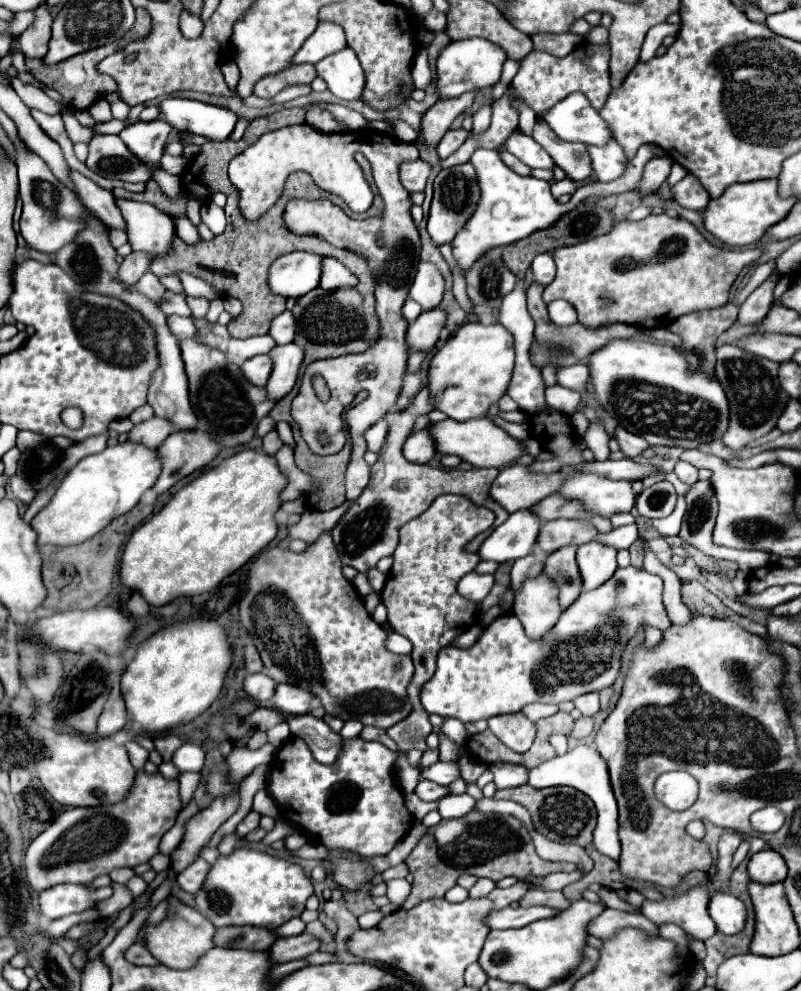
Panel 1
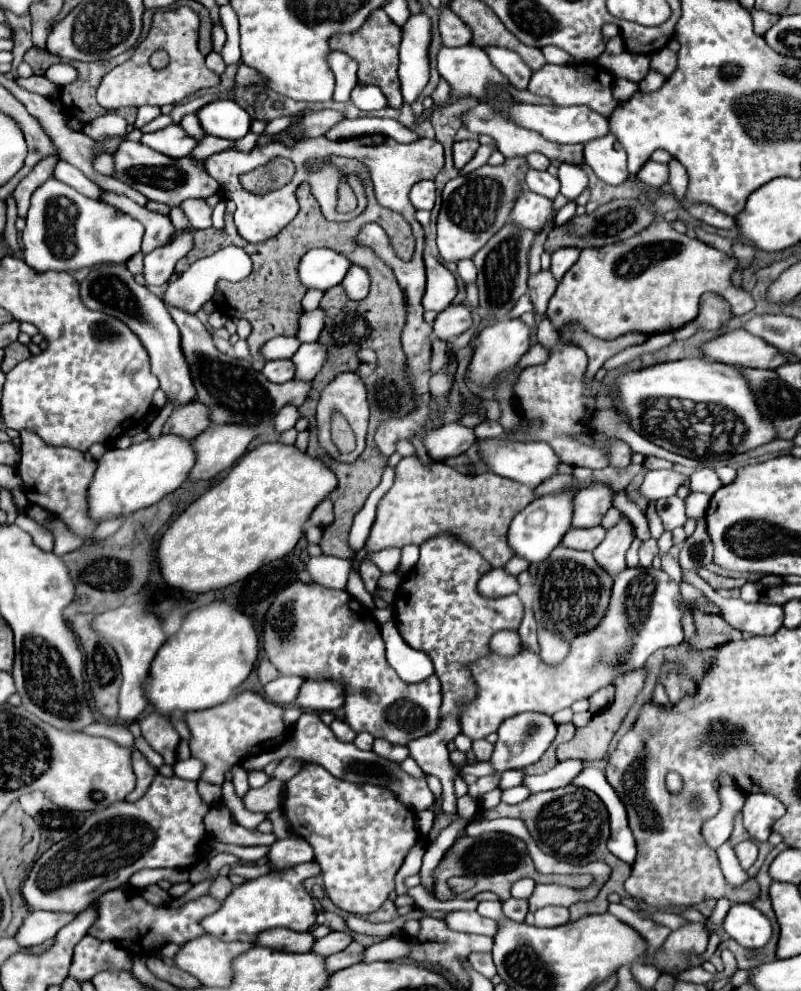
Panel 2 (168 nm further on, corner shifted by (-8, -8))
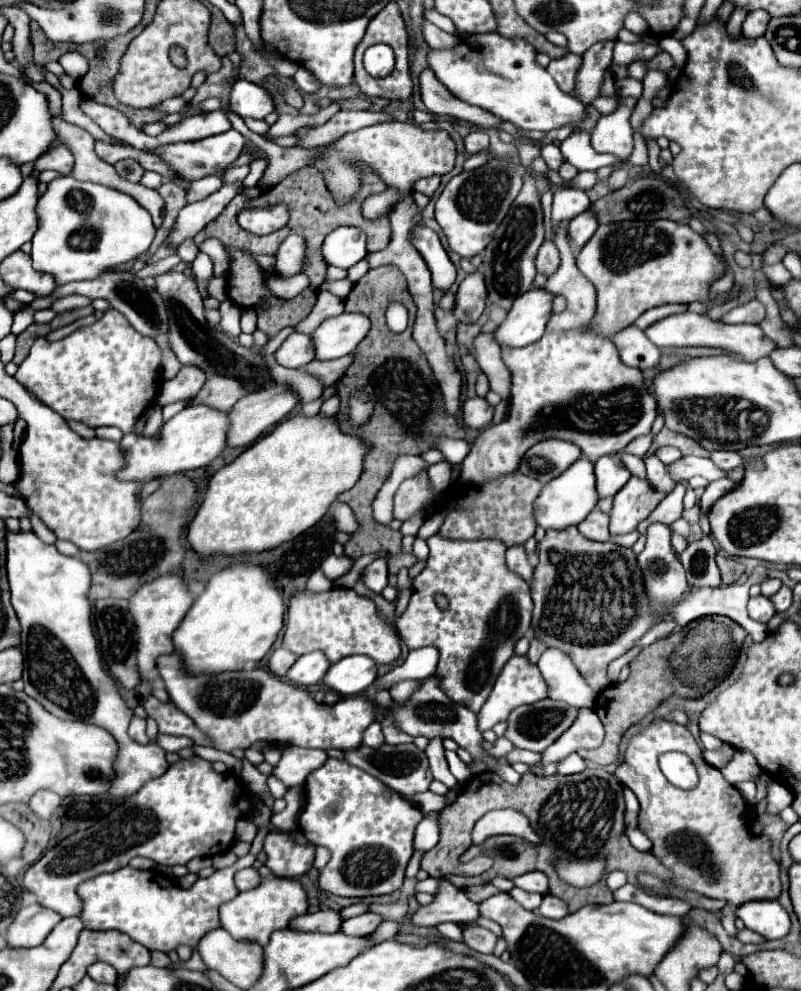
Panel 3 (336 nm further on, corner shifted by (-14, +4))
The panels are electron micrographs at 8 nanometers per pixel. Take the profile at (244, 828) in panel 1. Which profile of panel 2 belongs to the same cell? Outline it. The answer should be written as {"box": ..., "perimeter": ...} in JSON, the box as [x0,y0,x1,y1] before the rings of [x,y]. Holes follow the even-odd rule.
{"box":[204,806,276,846],"perimeter":[[[212,806],[206,814],[204,824],[209,836],[224,844],[236,846],[270,846],[276,842],[274,834],[260,834],[258,830],[246,830],[232,822],[231,813],[226,806]]]}

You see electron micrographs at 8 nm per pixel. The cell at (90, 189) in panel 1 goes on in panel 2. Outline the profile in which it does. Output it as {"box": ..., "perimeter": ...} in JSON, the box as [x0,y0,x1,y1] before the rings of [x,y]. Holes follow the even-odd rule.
{"box":[54,160,100,198],"perimeter":[[[58,160],[56,162],[56,166],[54,166],[54,178],[56,180],[62,180],[64,184],[68,184],[68,186],[72,186],[74,190],[78,190],[78,192],[82,192],[84,196],[88,196],[88,198],[100,198],[98,194],[98,186],[94,186],[94,182],[92,180],[88,180],[78,168],[74,168],[72,164],[68,164],[68,162],[64,162],[64,160]]]}

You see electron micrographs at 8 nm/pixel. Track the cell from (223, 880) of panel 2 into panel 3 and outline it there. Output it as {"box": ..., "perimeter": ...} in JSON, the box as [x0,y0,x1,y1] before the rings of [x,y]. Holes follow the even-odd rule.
{"box":[234,868,262,890],"perimeter":[[[254,868],[240,870],[240,872],[236,872],[236,876],[234,876],[234,882],[236,882],[236,888],[238,888],[238,890],[250,890],[250,888],[258,886],[260,880],[262,880],[262,878],[258,876],[258,872],[256,872]]]}

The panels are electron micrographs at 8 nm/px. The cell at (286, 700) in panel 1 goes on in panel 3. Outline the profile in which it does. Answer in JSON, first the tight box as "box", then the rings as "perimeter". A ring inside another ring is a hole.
{"box":[322,656,376,696],"perimeter":[[[348,656],[332,664],[322,678],[330,690],[340,696],[356,696],[364,692],[376,680],[376,664],[368,656]]]}

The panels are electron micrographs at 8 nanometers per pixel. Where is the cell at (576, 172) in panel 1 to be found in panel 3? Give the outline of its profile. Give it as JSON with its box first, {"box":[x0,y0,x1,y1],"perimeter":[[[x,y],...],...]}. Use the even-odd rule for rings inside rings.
{"box":[420,68,502,128],"perimeter":[[[426,68],[420,74],[420,92],[422,92],[422,102],[426,104],[428,112],[436,116],[452,116],[458,120],[472,122],[478,128],[498,128],[502,124],[502,118],[450,94],[450,90],[442,86],[442,82],[438,82],[438,78],[434,76],[430,68]]]}

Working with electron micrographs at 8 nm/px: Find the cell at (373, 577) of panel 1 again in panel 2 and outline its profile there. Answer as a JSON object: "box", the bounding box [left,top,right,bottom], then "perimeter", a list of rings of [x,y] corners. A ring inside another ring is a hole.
{"box":[368,548,400,574],"perimeter":[[[386,548],[386,550],[378,552],[378,554],[374,554],[374,558],[372,556],[368,556],[368,558],[374,560],[374,564],[383,573],[389,574],[394,570],[394,566],[400,562],[400,548]]]}

